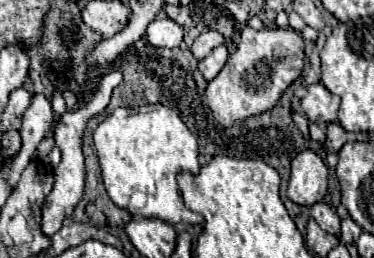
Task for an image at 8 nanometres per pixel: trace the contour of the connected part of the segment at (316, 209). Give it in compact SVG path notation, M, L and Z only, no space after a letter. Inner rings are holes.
M318 202L310 210L312 210L312 218L320 224L320 228L324 232L340 236L340 218L338 218L338 214L326 202Z

